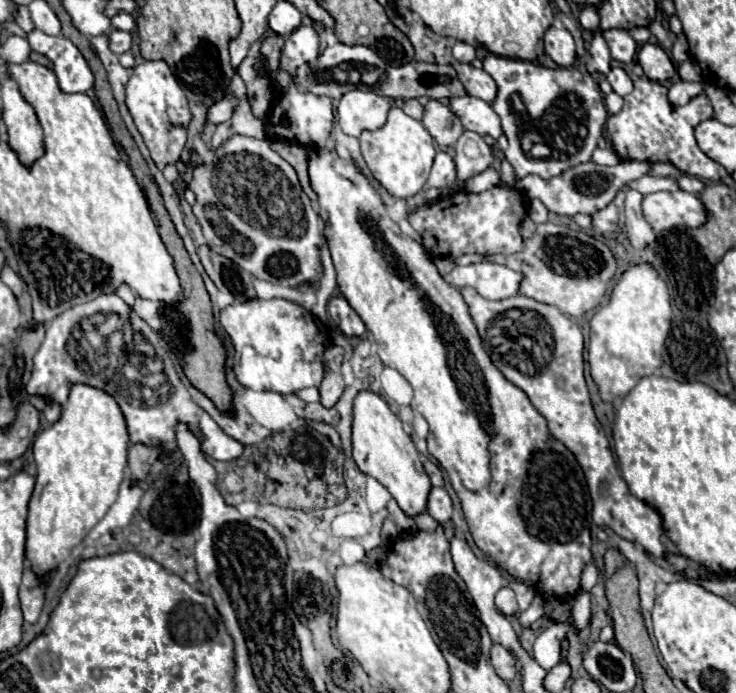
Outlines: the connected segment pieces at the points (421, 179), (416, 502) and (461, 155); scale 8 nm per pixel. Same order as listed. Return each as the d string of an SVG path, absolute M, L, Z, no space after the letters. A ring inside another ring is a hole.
M392 107L388 113L386 125L376 131L364 131L360 135L360 145L362 145L362 155L374 179L392 197L408 199L422 191L432 167L432 159L436 155L436 147L430 133L420 121L406 115L400 107Z
M360 391L354 401L354 425L352 425L352 447L358 469L378 479L398 501L400 509L408 517L426 513L428 493L432 483L424 471L422 457L412 443L412 437L404 433L402 421L390 411L388 403L370 391Z
M464 131L460 141L456 143L454 161L456 161L456 169L458 169L458 181L456 181L454 189L460 189L466 179L470 179L472 175L476 175L492 165L494 151L478 133Z

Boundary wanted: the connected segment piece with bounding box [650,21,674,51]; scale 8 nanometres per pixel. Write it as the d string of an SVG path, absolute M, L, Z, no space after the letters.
M654 21L652 25L650 25L650 31L652 31L652 35L658 39L658 43L666 49L666 51L670 51L672 49L672 43L674 43L674 37L660 25L660 21Z

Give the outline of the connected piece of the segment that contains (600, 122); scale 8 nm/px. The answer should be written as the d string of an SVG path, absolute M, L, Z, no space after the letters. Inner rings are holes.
M486 55L484 71L498 85L498 97L492 103L492 107L498 113L498 117L502 119L502 129L510 143L508 149L504 151L504 155L512 163L518 179L522 179L530 173L548 179L548 177L560 175L568 167L576 167L576 165L592 159L592 151L598 147L608 113L604 107L602 91L590 75L586 75L578 69L566 69L566 67L550 69L550 67L538 65L532 61L506 59L506 57L498 57L498 55ZM552 107L554 107L554 117L558 113L558 121L554 121L556 125L550 123L550 127L558 129L562 133L564 145L560 149L564 149L564 151L558 151L558 147L554 145L554 151L550 157L540 157L540 159L528 157L522 149L522 133L528 125L540 125L544 113L550 111Z

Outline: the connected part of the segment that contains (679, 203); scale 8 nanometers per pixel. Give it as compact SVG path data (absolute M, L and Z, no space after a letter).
M658 191L644 195L642 201L646 221L656 229L674 227L700 227L708 221L708 211L700 197L688 191Z

